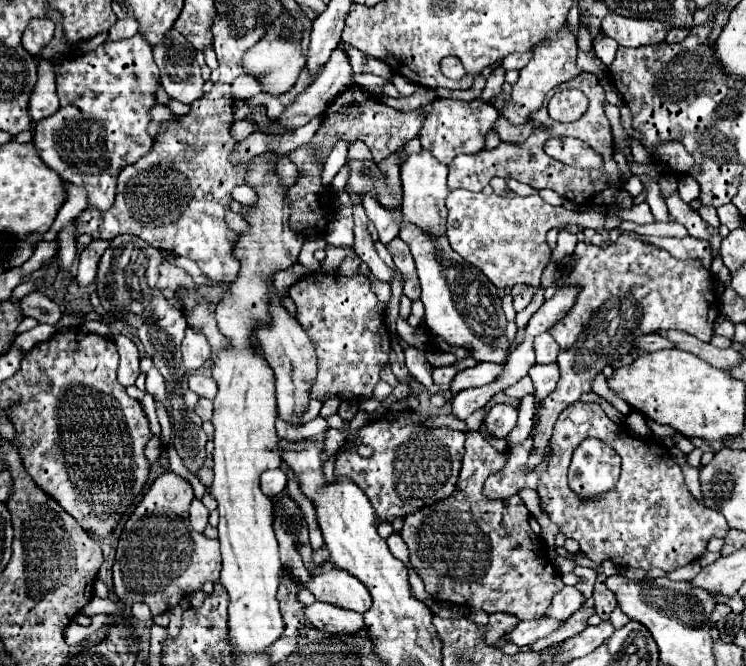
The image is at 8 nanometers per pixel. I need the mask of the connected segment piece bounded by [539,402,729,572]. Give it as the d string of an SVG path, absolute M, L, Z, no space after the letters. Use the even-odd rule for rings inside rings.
M575 402L575 404L567 406L555 422L551 446L553 446L553 456L551 456L549 468L547 468L547 472L543 472L543 476L539 480L541 508L547 512L547 516L555 524L559 524L559 530L567 538L573 538L579 542L581 552L587 558L591 558L593 562L611 560L619 568L627 568L627 566L643 568L643 570L663 568L665 572L669 572L669 570L675 570L679 566L699 560L703 556L703 552L707 550L707 542L711 538L725 538L729 526L727 526L723 514L699 504L699 500L695 500L691 496L691 492L685 484L683 472L681 472L679 464L671 458L667 448L661 446L657 440L635 438L635 434L631 434L623 424L617 424L611 418L607 418L607 414L601 410L599 404ZM585 438L599 438L599 440L607 442L623 460L621 478L615 484L615 488L593 500L579 500L567 484L567 466L571 462L571 454Z

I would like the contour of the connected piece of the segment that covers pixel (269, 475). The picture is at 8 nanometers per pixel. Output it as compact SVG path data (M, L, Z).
M281 468L275 470L267 470L261 474L261 490L267 496L277 496L285 490L287 484L287 474Z

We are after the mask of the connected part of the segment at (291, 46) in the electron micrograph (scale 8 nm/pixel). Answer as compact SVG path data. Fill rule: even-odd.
M291 18L289 20L291 28L293 28L293 40L281 40L279 38L279 26L281 22L277 20L269 32L253 46L247 50L247 54L243 56L243 66L247 68L247 72L257 76L257 82L263 84L263 92L271 92L271 94L281 94L291 90L291 86L297 82L297 76L301 72L301 68L305 66L305 58L301 52L301 22Z

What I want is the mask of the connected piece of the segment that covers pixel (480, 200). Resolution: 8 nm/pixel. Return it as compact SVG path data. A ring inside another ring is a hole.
M451 190L447 196L447 210L447 238L451 248L477 266L499 290L509 290L515 284L539 286L541 272L551 258L551 248L545 240L551 228L577 224L603 232L607 220L607 216L597 210L573 212L563 206L551 206L543 202L539 194L501 198L497 194L487 196L483 192Z

